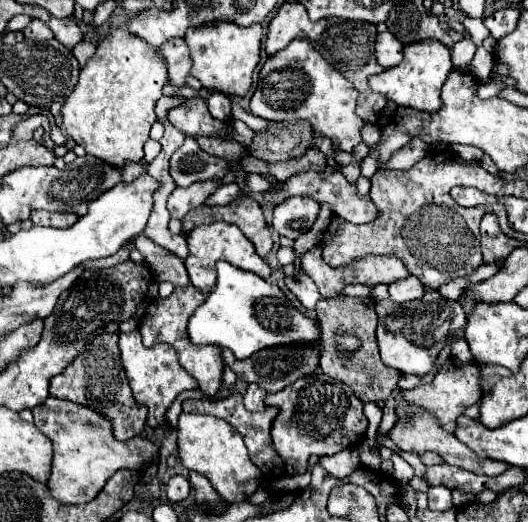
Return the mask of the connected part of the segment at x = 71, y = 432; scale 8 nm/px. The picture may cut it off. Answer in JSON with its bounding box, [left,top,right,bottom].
[32,396,158,504]

